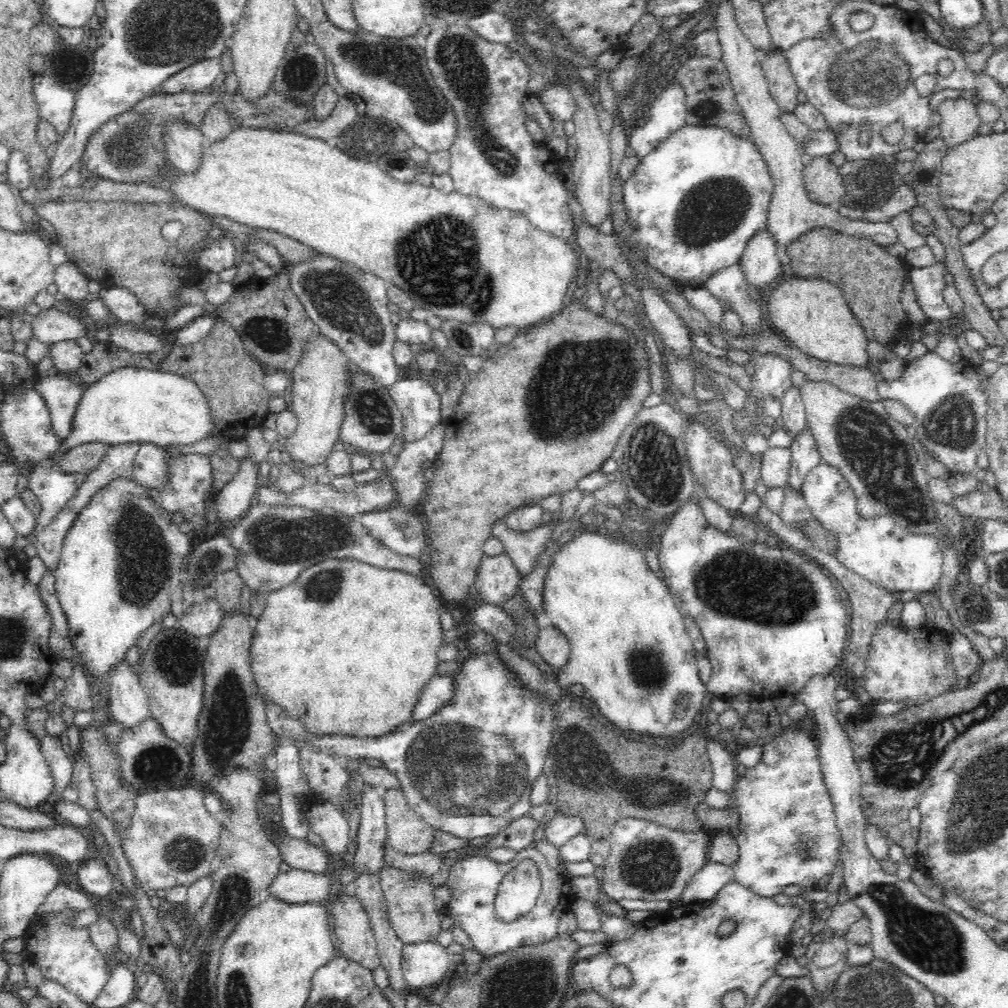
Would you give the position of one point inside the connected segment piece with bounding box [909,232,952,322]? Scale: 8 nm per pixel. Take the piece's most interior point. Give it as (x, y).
(929, 281)

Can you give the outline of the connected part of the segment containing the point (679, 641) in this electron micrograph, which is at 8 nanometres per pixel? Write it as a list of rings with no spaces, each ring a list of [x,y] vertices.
[[[584,532],[584,534],[576,536],[574,540],[567,538],[560,542],[559,548],[556,549],[556,554],[552,556],[552,566],[550,566],[550,570],[546,572],[546,578],[544,578],[542,597],[544,597],[542,610],[550,618],[552,625],[563,632],[571,647],[568,662],[558,668],[556,679],[560,686],[568,687],[574,683],[582,684],[586,692],[590,692],[590,696],[592,696],[594,704],[598,706],[600,714],[608,718],[616,728],[632,730],[632,732],[638,732],[638,734],[648,734],[652,738],[674,738],[674,736],[680,736],[682,732],[690,730],[690,726],[694,724],[694,718],[698,716],[698,712],[702,708],[702,700],[704,700],[704,696],[708,692],[707,686],[704,685],[699,675],[697,652],[694,650],[692,640],[686,632],[684,615],[678,610],[677,604],[674,602],[666,584],[649,569],[645,553],[640,552],[637,548],[632,548],[630,544],[618,542],[618,540],[610,540],[609,536],[593,534],[593,532],[592,534]]]

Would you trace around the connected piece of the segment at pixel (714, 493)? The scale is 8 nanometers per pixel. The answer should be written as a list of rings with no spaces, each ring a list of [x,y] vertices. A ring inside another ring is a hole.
[[[693,421],[686,422],[684,426],[686,456],[692,469],[693,482],[698,483],[707,497],[720,504],[725,510],[737,512],[744,502],[747,494],[744,494],[744,482],[742,471],[734,464],[730,457],[730,450],[722,440],[710,436],[704,424]]]

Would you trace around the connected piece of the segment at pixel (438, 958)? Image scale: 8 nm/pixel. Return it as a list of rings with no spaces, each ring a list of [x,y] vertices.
[[[437,940],[405,944],[401,965],[407,990],[444,982],[451,963],[452,955]]]

